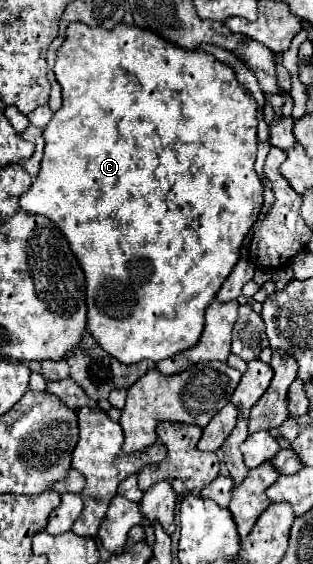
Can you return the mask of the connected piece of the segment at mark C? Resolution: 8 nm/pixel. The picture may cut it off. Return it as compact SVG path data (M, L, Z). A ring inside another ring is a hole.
M79 22L69 24L67 36L57 50L57 62L53 72L63 88L63 106L55 112L55 116L43 130L45 156L41 160L41 170L31 188L19 198L19 204L25 212L43 214L53 220L67 238L73 254L77 256L85 272L89 308L87 330L93 334L93 338L97 338L99 346L123 364L135 364L141 360L159 362L185 348L195 346L203 332L203 312L233 270L235 262L239 260L239 248L243 244L243 238L257 222L263 208L263 186L257 172L253 170L257 152L259 106L255 98L237 82L231 66L215 60L203 50L183 52L183 48L175 48L173 44L167 44L167 40L159 40L155 32L147 32L125 22L117 24L111 30L85 26Z

